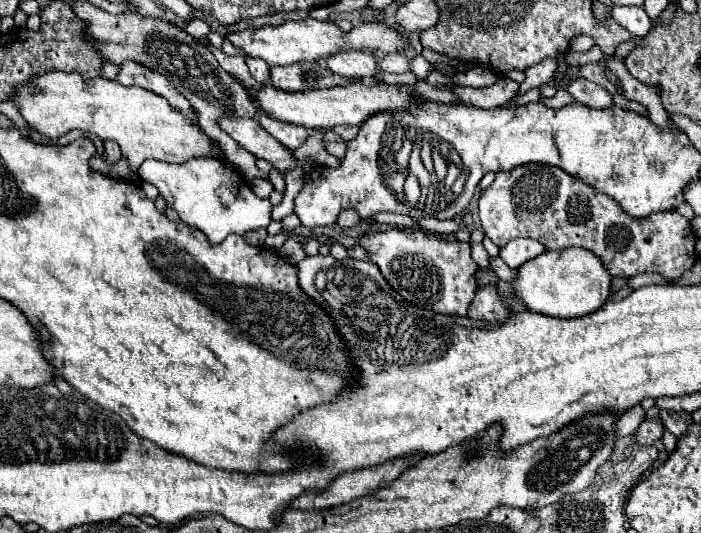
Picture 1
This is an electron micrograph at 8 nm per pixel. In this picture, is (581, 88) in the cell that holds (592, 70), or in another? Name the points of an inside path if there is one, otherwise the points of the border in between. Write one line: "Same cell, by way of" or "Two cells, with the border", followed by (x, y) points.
Two cells, with the border (579, 78), (588, 79), (588, 81), (593, 81), (596, 85), (601, 85), (604, 89), (611, 92), (612, 95)

